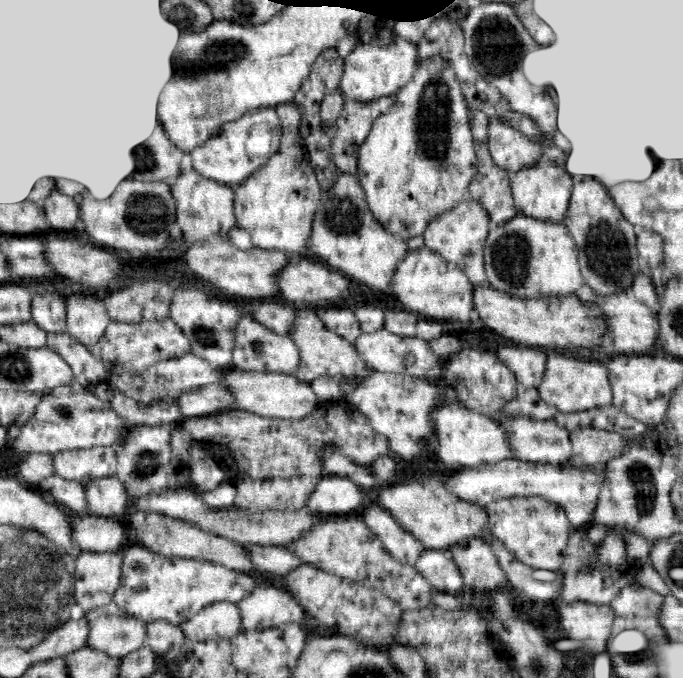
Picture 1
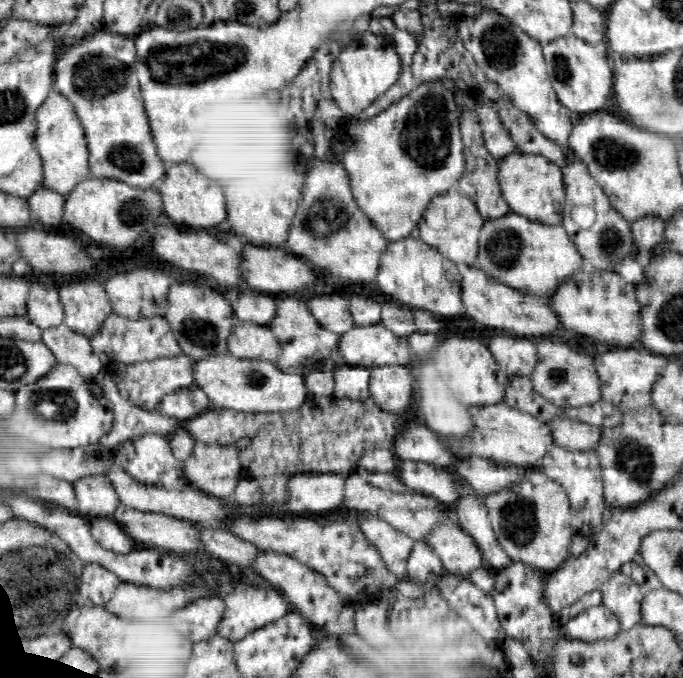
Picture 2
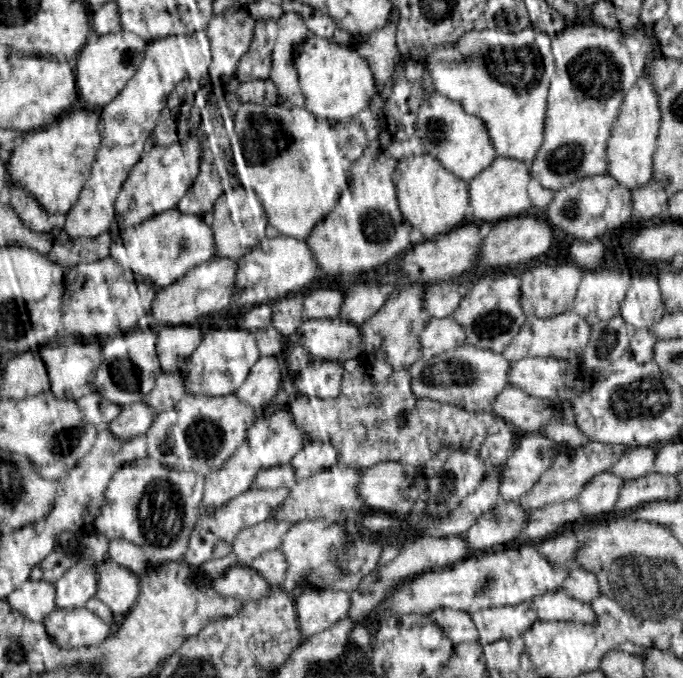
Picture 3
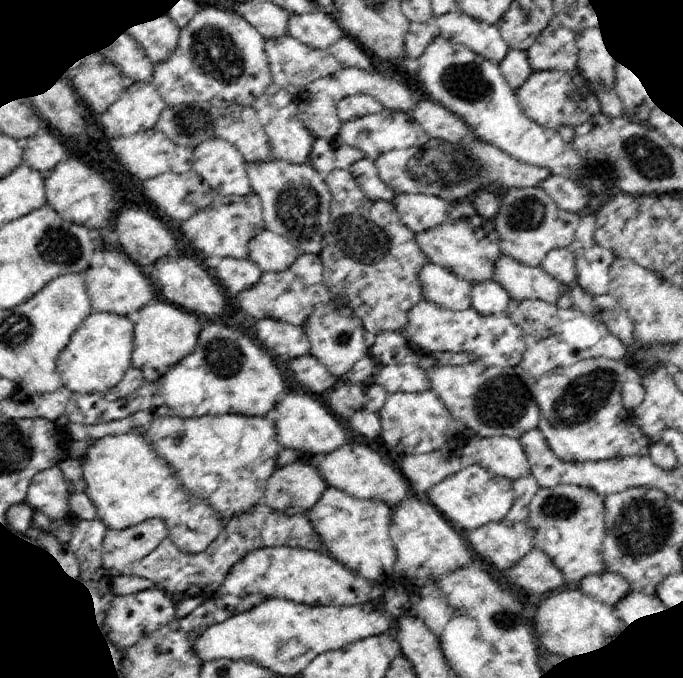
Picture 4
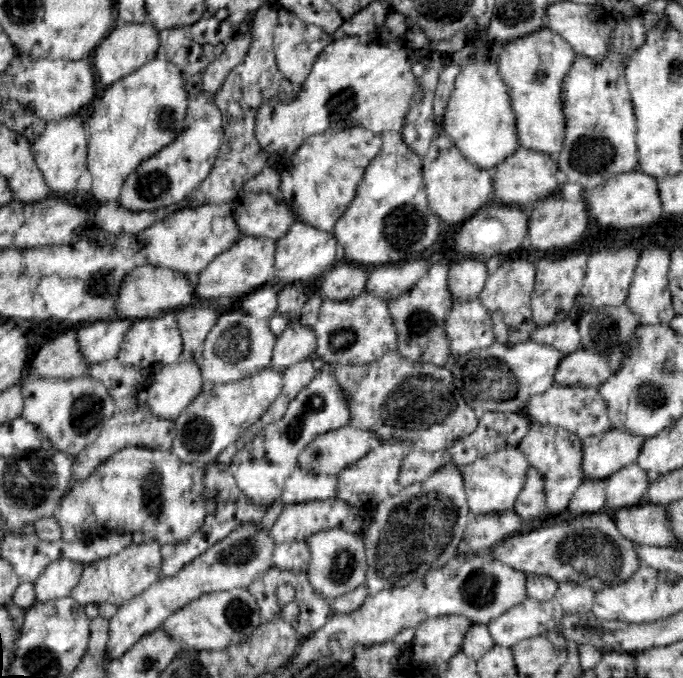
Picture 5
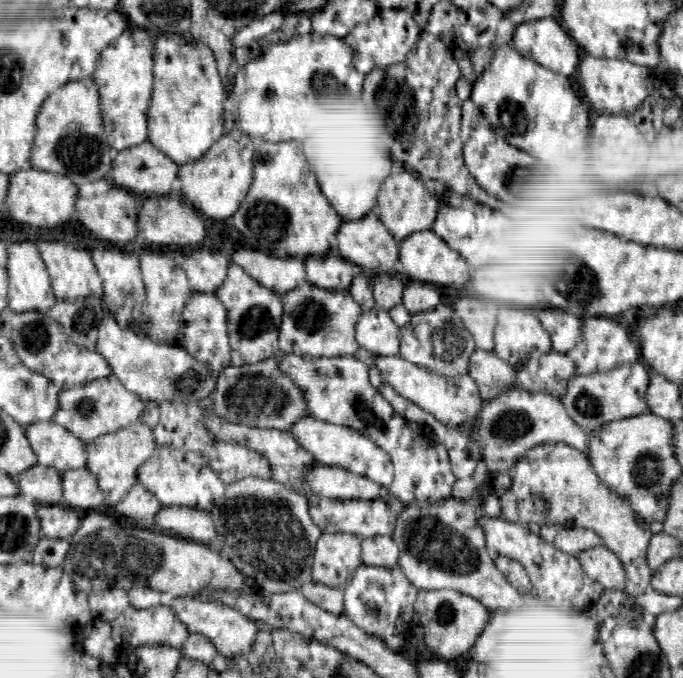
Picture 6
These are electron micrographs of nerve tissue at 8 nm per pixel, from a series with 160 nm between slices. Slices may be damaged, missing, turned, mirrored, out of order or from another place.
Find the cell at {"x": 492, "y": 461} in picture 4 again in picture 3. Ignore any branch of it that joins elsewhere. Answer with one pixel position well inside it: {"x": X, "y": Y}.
{"x": 135, "y": 420}

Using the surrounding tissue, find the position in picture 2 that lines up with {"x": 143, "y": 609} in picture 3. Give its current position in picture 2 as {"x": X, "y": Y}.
{"x": 539, "y": 609}

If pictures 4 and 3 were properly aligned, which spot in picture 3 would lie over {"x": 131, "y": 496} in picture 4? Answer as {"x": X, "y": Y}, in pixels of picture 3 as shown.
{"x": 330, "y": 76}

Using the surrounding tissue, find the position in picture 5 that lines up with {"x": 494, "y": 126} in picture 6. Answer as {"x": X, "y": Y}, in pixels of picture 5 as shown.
{"x": 188, "y": 126}

